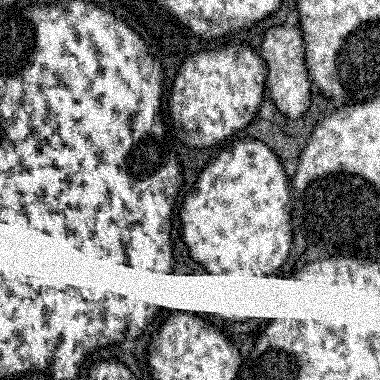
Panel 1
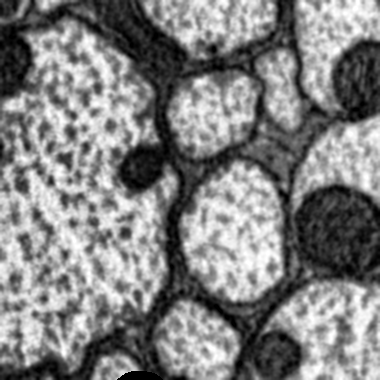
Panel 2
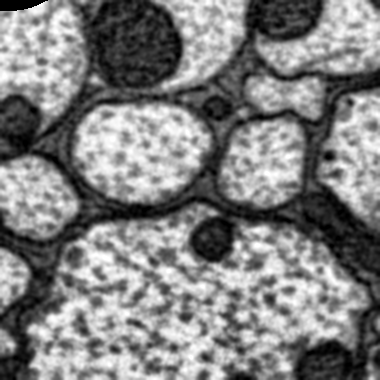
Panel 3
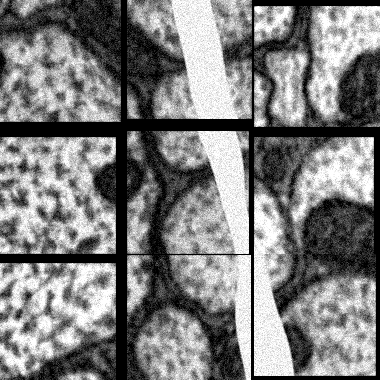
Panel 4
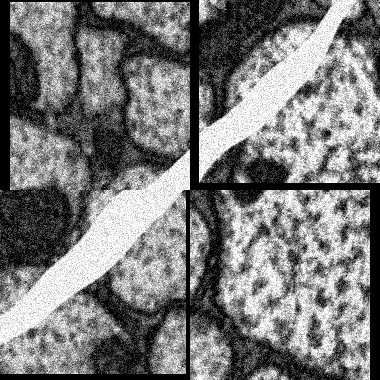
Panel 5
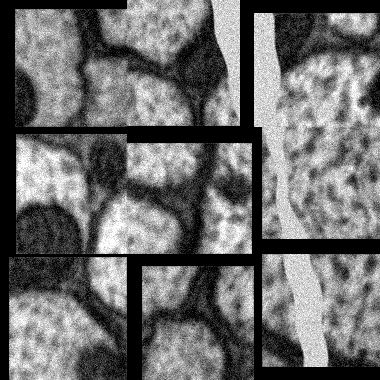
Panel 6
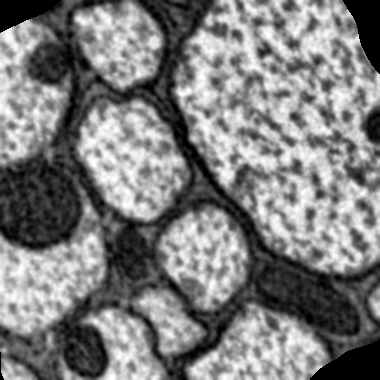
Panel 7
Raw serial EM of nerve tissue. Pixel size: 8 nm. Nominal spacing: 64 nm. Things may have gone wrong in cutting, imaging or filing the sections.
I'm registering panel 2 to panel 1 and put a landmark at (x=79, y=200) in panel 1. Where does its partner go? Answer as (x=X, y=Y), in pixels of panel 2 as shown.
(x=75, y=214)

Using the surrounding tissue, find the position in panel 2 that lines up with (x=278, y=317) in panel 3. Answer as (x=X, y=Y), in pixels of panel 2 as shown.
(x=57, y=110)

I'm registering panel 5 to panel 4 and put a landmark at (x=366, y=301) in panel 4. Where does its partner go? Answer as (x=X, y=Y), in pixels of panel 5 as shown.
(x=14, y=292)

